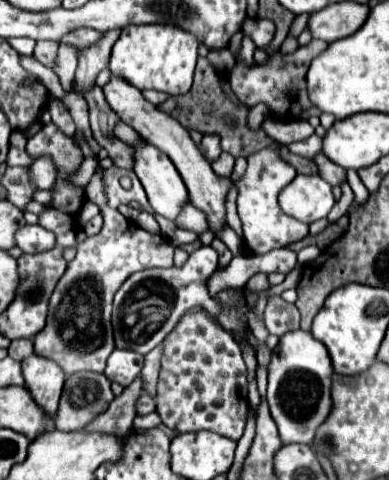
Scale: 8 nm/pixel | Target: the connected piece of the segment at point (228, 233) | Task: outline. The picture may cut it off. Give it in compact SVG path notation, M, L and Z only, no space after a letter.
M229 225L217 232L215 236L229 248L233 256L238 256L241 254L242 241Z

